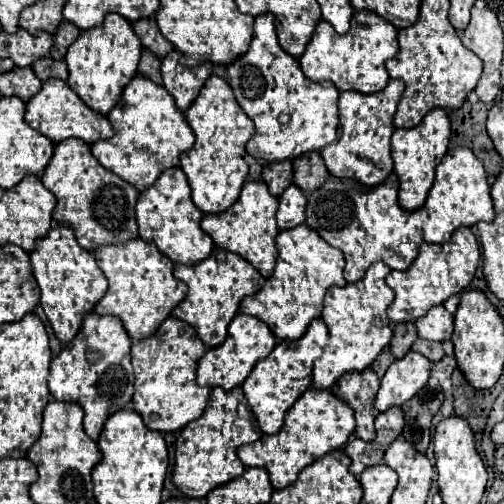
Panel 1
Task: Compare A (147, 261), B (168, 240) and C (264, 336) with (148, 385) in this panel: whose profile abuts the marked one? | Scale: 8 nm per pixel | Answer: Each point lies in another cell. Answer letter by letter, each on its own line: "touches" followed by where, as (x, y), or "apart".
A: touches (155, 331)
B: apart
C: touches (196, 372)

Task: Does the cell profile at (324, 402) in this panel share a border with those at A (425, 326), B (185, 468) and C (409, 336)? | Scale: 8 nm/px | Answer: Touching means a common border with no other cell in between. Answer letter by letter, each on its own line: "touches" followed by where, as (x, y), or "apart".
A: apart
B: touches (246, 444)
C: apart

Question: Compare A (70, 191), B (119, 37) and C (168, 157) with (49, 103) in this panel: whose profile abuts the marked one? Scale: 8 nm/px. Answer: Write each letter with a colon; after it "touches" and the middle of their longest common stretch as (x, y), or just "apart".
A: touches (74, 137)
B: touches (83, 100)
C: touches (112, 129)

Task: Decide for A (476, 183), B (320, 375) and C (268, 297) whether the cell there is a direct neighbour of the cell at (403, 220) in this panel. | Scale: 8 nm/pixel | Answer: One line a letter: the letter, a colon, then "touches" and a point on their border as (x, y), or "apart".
A: touches (423, 223)
B: touches (368, 268)
C: touches (331, 246)

